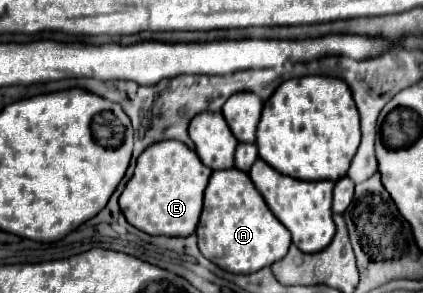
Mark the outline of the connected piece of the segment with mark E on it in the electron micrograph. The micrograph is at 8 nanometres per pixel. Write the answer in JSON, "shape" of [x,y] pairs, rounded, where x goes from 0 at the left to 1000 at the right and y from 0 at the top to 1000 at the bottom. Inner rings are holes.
{"shape":[[[374,481],[359,488],[350,509],[336,515],[326,536],[322,577],[312,611],[298,625],[288,666],[284,666],[284,713],[307,768],[322,782],[355,795],[355,802],[397,802],[397,809],[444,809],[463,788],[468,741],[478,720],[478,659],[492,631],[492,611],[501,597],[501,577],[487,570],[463,515],[444,509],[430,481]]]}

